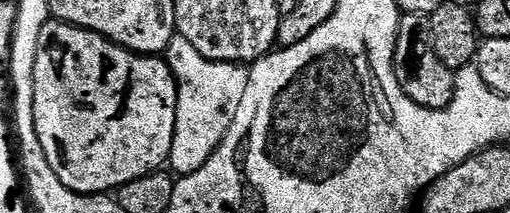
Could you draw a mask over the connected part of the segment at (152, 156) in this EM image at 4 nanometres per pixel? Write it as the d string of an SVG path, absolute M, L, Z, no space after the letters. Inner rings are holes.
M50 20L43 28L43 32L39 32L39 40L41 47L35 56L35 76L33 77L33 123L35 132L39 136L39 144L43 144L47 164L51 164L55 176L63 180L65 187L68 190L74 190L76 194L101 196L106 192L120 190L131 180L139 180L139 176L160 171L169 161L171 144L175 140L175 112L177 111L177 81L164 57L134 54L133 51L124 50L122 46L107 40L101 34L72 26L69 22L56 20Z

